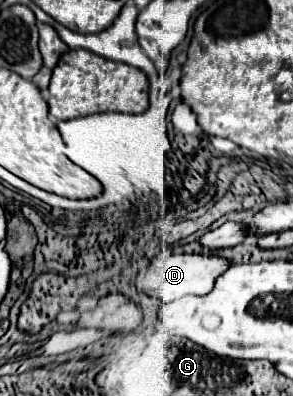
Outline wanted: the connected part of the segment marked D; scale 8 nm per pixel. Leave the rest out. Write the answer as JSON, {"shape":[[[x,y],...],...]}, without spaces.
{"shape":[[[159,250],[147,270],[135,278],[135,288],[147,296],[155,296],[161,302],[171,302],[187,294],[205,296],[213,290],[215,280],[231,266],[231,262],[213,252],[195,252],[195,254],[173,254],[171,250]]]}

